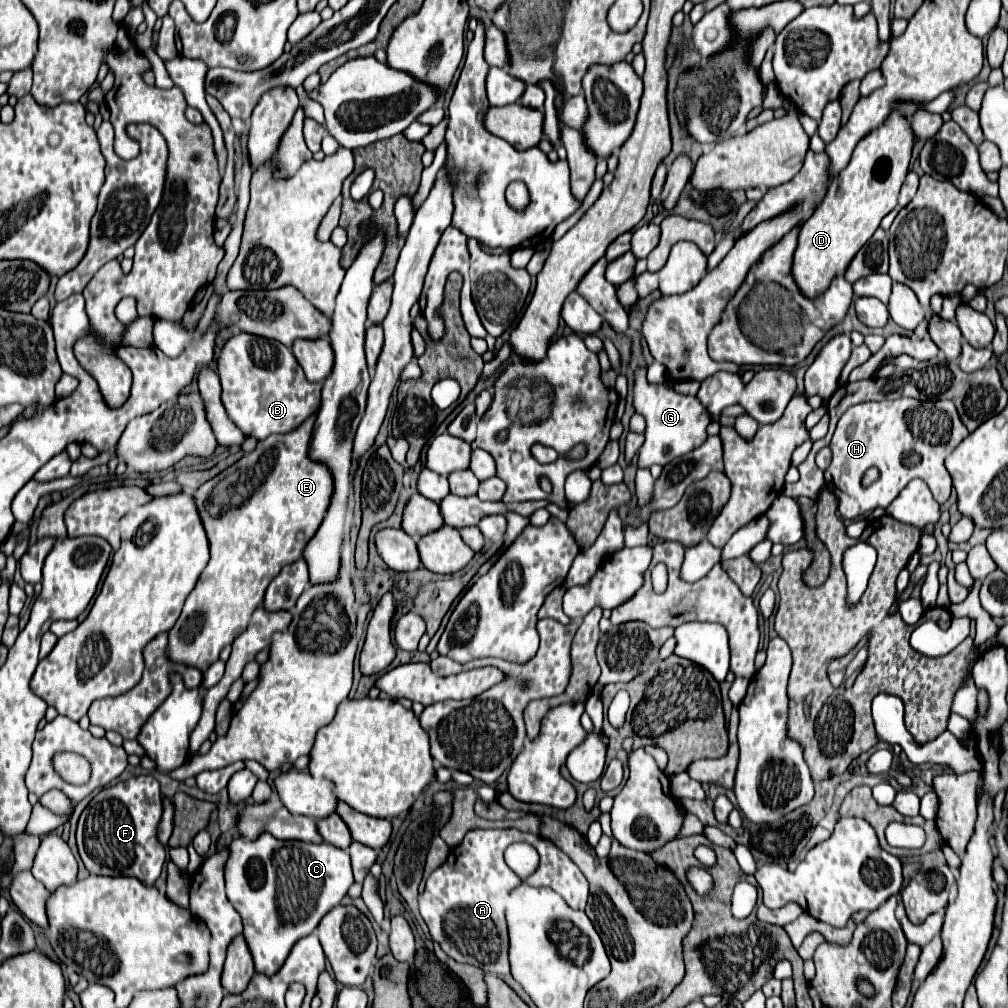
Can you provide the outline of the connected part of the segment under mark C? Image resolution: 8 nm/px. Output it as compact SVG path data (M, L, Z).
M263 832L257 840L235 838L229 844L229 858L225 862L225 886L227 898L243 918L243 936L253 956L255 972L273 976L281 970L293 944L303 936L309 936L321 922L321 918L341 904L347 890L355 884L351 870L351 856L335 848L333 844L307 844L299 840L277 840L269 832Z

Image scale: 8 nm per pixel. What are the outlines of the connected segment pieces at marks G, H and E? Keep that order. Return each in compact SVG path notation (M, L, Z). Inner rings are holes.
M643 368L635 372L633 406L647 420L645 444L639 450L637 468L651 468L653 464L667 466L671 460L699 448L707 440L707 426L711 424L711 414L701 404L701 400L697 396L679 394L673 388L667 388L663 384L649 384L645 380Z
M897 398L851 406L841 416L833 434L833 458L827 468L837 486L841 516L857 518L879 506L887 508L913 478L921 478L929 486L933 498L945 504L951 494L951 476L945 468L945 458L967 436L969 432L951 400L921 402L915 398ZM871 466L877 466L881 476L875 484L863 488L861 478Z
M315 416L305 420L295 432L275 434L267 440L261 440L251 454L245 454L239 462L195 490L193 498L209 538L211 560L199 576L195 590L187 598L177 624L169 632L167 658L171 662L179 662L205 672L215 660L219 660L221 650L227 644L233 644L233 640L249 626L251 614L261 606L271 580L281 572L285 564L301 558L305 544L317 532L331 498L331 474L327 468L323 468L323 464L309 460L307 452L313 420Z

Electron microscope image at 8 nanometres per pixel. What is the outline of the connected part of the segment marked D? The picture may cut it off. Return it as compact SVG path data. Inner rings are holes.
M891 114L881 128L857 144L849 166L829 184L823 202L799 230L791 276L805 298L813 300L821 296L831 286L831 280L847 270L855 254L875 234L879 222L897 206L899 190L911 162L911 150L911 126L901 114Z

